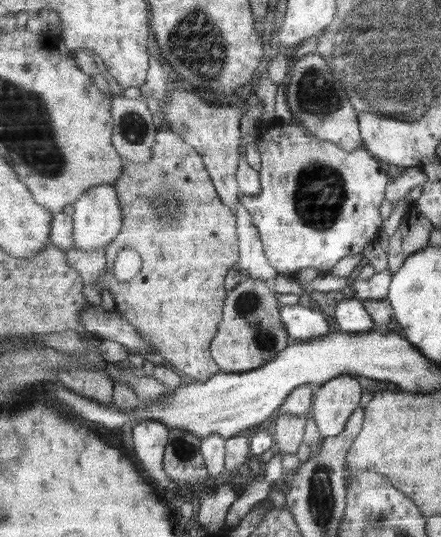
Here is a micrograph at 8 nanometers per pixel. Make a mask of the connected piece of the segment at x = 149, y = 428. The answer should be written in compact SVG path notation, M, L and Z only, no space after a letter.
M144 419L130 428L136 458L142 468L152 476L162 488L177 486L164 468L165 450L169 443L170 429L156 419Z

